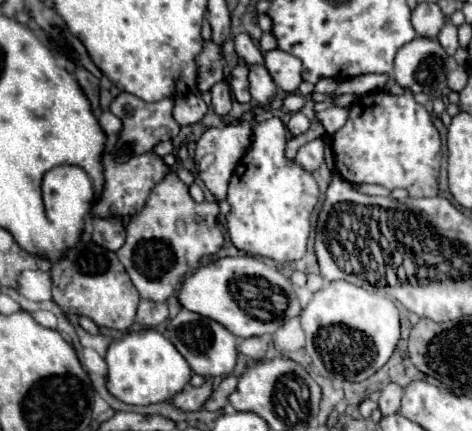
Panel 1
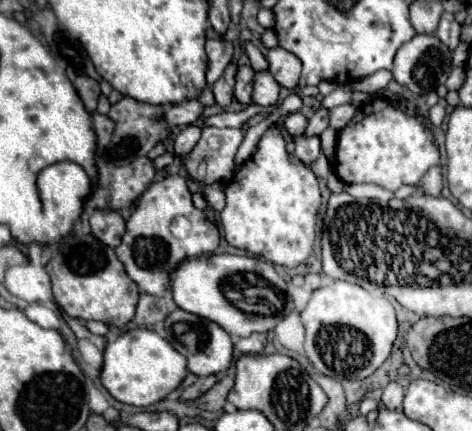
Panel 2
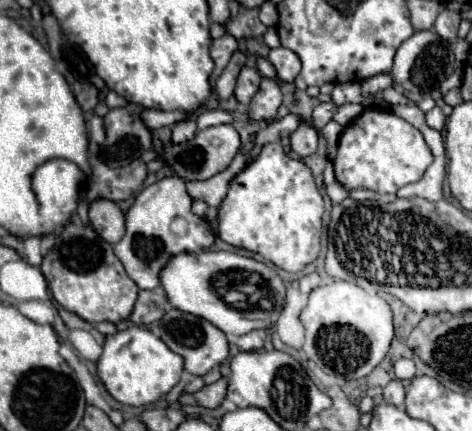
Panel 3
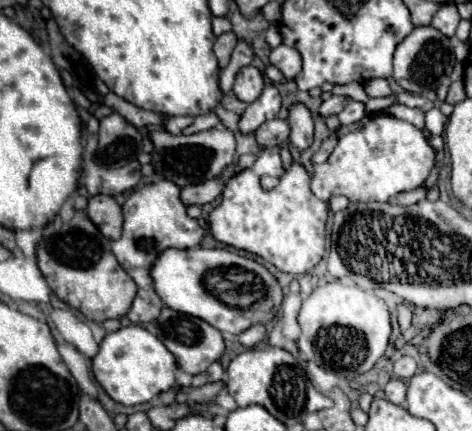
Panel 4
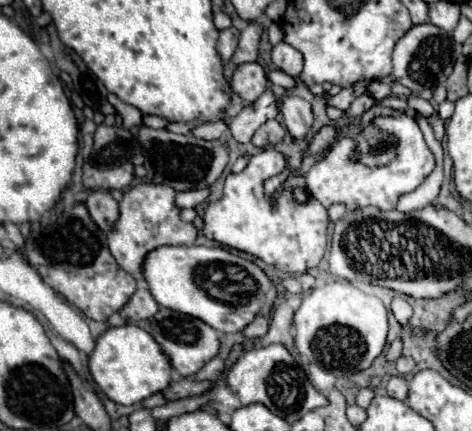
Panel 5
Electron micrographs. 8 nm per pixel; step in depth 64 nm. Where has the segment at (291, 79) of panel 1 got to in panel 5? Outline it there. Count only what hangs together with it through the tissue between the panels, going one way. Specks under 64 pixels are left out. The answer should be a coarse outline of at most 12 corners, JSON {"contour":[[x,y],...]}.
{"contour":[[280,42],[272,48],[272,62],[298,78],[304,58],[296,48]]}

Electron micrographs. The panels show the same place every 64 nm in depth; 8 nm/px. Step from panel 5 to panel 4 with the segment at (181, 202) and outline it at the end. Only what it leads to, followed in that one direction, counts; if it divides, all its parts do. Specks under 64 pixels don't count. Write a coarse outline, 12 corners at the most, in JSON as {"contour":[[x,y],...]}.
{"contour":[[228,166],[218,178],[182,190],[180,200],[186,206],[208,204],[234,174]]}

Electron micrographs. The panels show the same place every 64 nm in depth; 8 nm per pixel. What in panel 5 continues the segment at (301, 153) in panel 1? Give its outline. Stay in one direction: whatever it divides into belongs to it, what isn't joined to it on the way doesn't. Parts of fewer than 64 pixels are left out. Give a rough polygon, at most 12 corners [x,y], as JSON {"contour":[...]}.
{"contour":[[296,96],[280,98],[280,114],[292,138],[312,126],[310,102]]}

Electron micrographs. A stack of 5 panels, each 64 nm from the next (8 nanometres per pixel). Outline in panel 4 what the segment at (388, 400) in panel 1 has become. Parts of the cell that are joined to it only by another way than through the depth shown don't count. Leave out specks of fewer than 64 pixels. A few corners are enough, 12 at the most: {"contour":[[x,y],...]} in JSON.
{"contour":[[392,378],[384,386],[386,398],[394,404],[406,400],[406,384]]}

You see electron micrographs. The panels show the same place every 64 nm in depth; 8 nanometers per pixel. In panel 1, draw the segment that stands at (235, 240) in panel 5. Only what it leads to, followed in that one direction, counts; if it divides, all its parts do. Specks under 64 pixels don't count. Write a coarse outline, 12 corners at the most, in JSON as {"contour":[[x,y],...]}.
{"contour":[[280,118],[228,184],[232,244],[294,262],[306,254],[318,184],[288,160]]}

